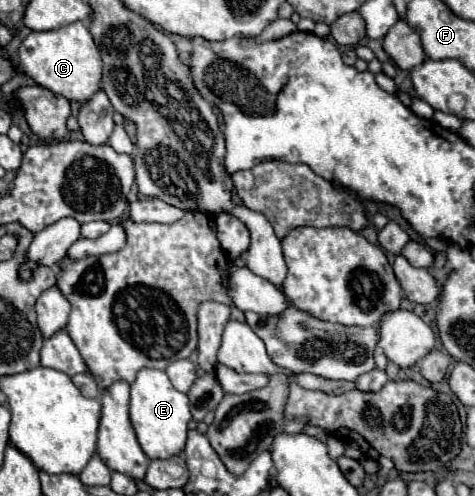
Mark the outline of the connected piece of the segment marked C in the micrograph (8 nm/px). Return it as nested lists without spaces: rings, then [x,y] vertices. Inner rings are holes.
[[[76,21],[66,27],[42,33],[30,33],[18,51],[20,67],[26,75],[30,75],[38,85],[62,95],[70,101],[84,103],[100,89],[102,79],[102,59],[92,41],[92,35],[86,23]]]

